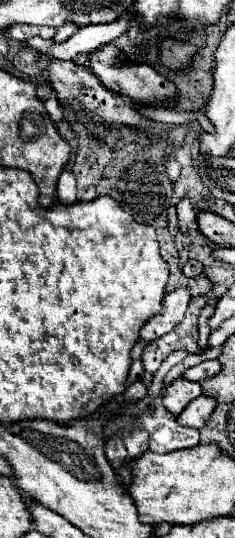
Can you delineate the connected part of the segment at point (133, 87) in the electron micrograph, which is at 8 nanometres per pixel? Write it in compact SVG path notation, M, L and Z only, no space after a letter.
M113 43L101 47L99 51L93 51L91 55L93 55L93 57L89 57L89 63L91 63L93 75L97 75L99 81L101 81L107 89L111 89L111 91L115 91L115 93L119 93L119 95L123 95L123 97L129 97L133 103L141 103L141 105L161 105L161 103L167 103L169 99L175 99L175 97L177 97L177 87L175 87L175 83L167 81L161 73L157 73L153 67L149 67L149 65L145 65L145 63L139 65L139 63L123 61L119 49L117 49Z

